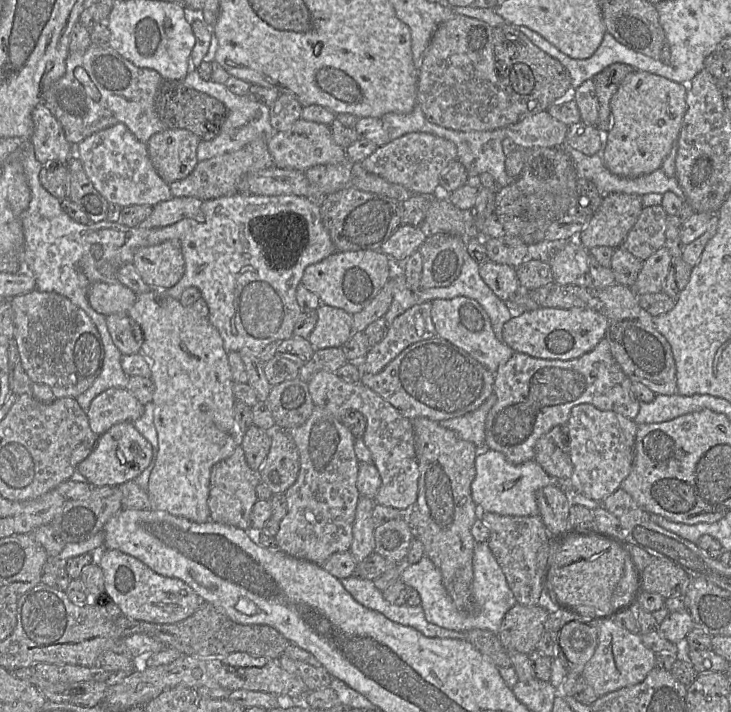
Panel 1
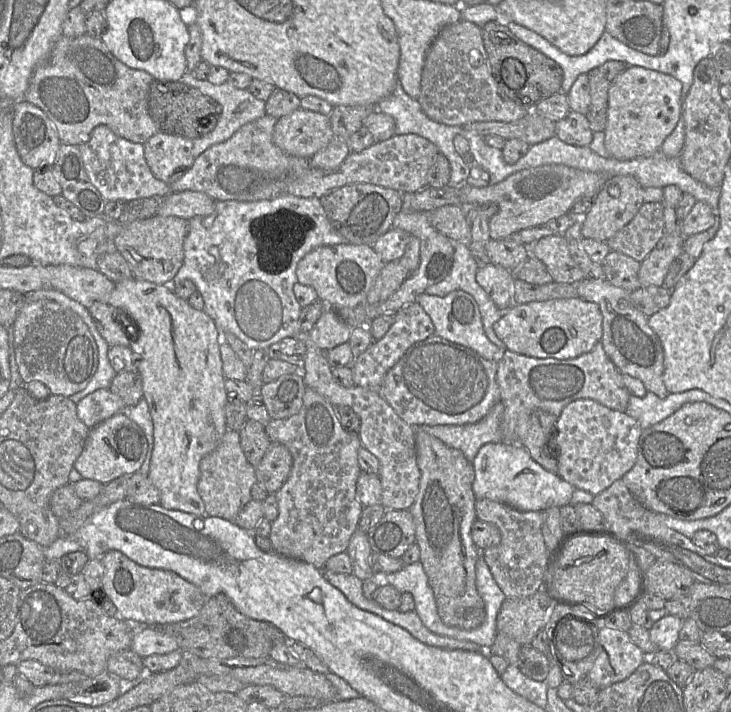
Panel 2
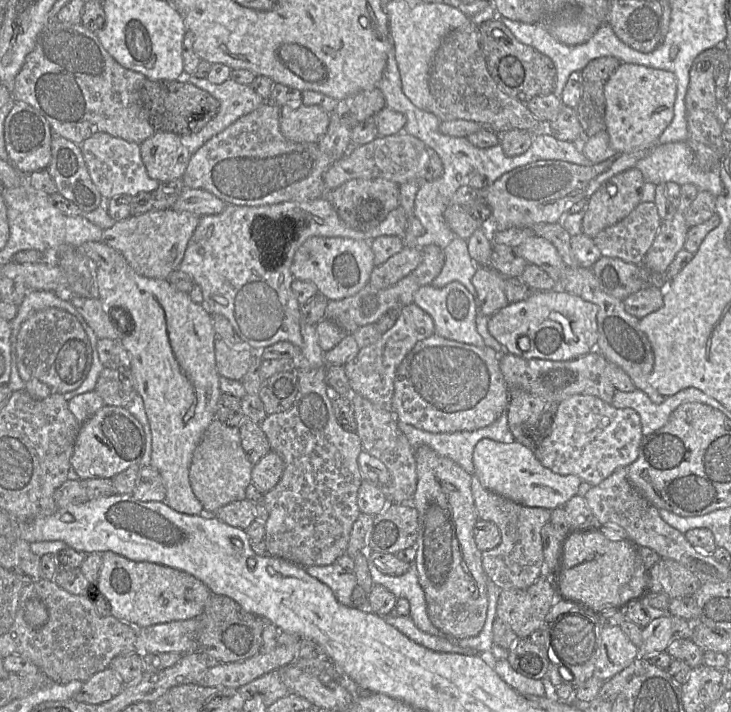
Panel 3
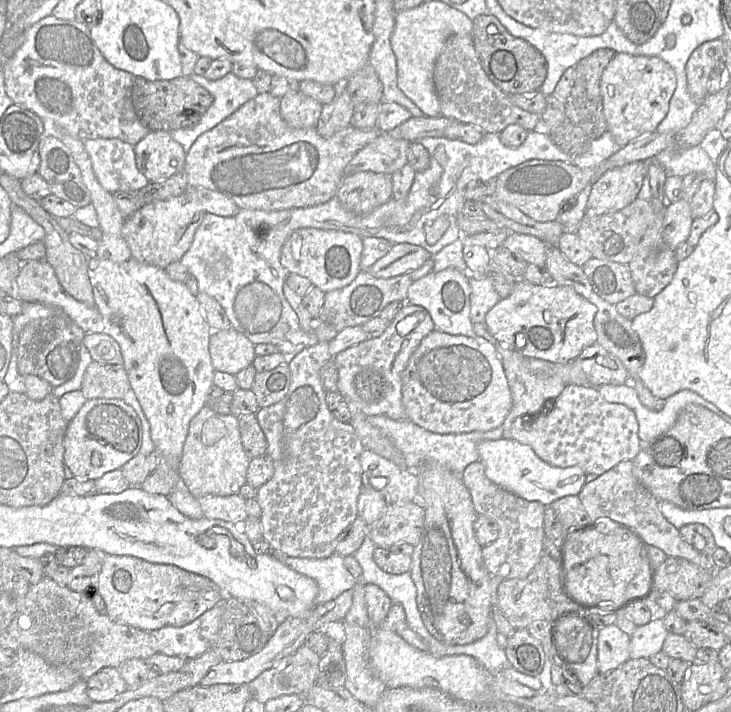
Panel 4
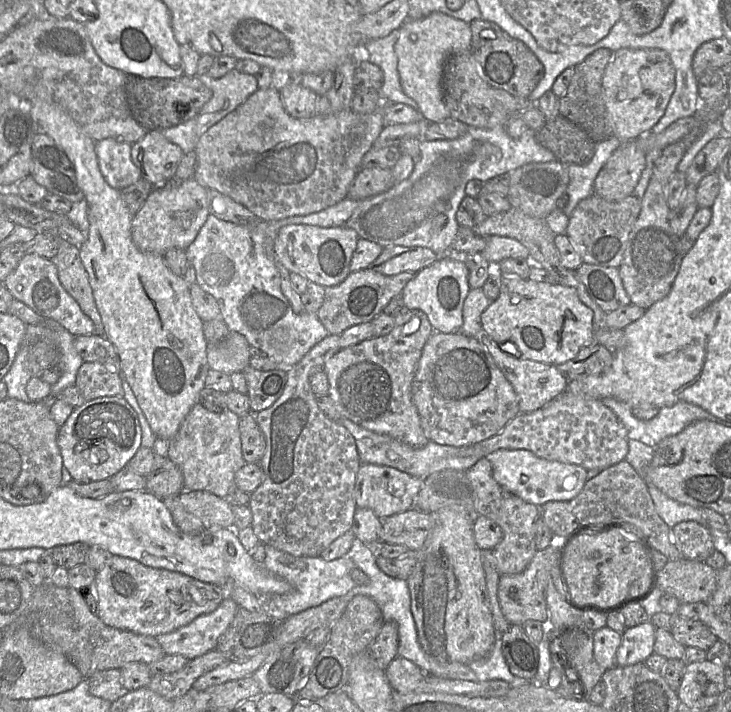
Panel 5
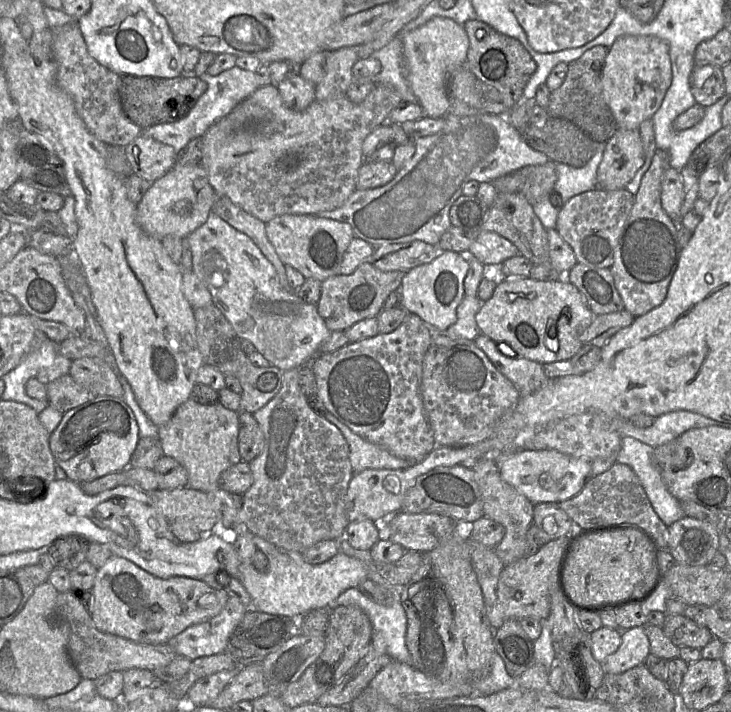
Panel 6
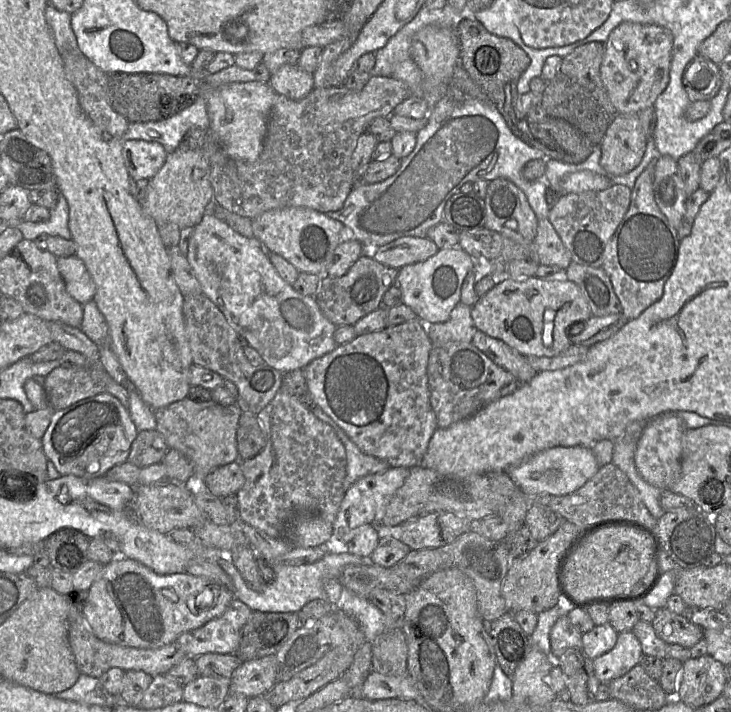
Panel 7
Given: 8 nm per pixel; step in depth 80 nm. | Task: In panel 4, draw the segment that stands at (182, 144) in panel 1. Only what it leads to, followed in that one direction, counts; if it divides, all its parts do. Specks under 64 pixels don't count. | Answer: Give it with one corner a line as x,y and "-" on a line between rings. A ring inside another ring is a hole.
150,130
133,146
136,165
149,183
166,180
184,169
187,154
168,131

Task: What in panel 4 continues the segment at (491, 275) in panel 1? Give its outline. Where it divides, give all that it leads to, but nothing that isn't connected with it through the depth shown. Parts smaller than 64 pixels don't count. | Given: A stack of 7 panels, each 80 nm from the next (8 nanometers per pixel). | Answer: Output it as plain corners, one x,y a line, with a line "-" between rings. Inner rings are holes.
470,276
470,320
473,324
483,323
486,313
500,300
488,276

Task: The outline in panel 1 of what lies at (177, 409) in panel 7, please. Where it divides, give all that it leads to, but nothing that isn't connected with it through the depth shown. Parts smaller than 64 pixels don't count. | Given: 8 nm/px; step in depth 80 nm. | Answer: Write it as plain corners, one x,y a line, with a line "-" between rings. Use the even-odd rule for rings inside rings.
238,446
231,456
211,470
208,496
210,520
251,531
251,511
258,500
256,487
259,483
258,472
248,465
242,446

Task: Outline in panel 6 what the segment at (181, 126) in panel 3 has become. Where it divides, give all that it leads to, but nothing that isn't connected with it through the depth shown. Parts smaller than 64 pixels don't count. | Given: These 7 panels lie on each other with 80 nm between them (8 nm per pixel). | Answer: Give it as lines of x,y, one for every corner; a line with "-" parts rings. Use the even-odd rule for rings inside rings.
129,74
121,75
118,93
124,114
134,124
145,129
158,124
176,122
185,117
206,89
206,83
194,74
181,74
174,78

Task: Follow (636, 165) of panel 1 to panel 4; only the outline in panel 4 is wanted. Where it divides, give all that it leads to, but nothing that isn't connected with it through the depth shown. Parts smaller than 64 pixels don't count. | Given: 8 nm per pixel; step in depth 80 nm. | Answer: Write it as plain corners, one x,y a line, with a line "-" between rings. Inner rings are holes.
615,53
600,79
607,131
614,141
620,147
624,147
630,141
656,131
657,126
668,113
675,88
675,71
661,58

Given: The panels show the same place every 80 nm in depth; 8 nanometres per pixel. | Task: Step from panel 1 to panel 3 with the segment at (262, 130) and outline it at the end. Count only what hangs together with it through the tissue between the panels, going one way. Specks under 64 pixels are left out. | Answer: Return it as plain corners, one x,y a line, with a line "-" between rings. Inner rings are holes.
186,74
183,78
215,97
220,105
215,117
199,132
180,135
181,142
190,154
195,153
204,143
223,131
241,116
257,109
265,100
251,85
240,84
232,78
221,84
210,82
207,78
197,78

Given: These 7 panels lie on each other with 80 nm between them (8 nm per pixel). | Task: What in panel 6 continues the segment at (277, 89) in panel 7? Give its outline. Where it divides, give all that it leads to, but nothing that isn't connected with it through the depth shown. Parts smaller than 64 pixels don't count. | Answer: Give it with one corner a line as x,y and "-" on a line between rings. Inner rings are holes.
289,74
276,87
284,105
291,110
302,111
315,100
315,84
299,74

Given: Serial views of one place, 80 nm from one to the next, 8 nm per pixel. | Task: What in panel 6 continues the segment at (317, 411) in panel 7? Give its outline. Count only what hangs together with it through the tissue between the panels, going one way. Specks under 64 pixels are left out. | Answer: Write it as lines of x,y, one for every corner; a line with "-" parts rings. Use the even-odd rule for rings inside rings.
329,413
318,415
335,425
344,436
349,445
349,459
354,474
366,469
405,469
416,463
398,458
378,445
363,439

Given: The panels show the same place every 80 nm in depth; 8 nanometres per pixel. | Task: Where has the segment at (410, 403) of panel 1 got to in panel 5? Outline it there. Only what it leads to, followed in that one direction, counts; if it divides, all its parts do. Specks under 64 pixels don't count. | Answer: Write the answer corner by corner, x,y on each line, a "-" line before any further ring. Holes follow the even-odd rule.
433,332
427,339
411,384
411,399
429,441
469,446
499,433
519,414
517,396
490,353
475,337

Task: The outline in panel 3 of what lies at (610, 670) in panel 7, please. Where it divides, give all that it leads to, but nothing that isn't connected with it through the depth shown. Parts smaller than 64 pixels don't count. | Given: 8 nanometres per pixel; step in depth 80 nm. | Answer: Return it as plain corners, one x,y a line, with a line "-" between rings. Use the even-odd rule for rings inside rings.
668,613
651,620
642,628
642,644
639,649
639,656
649,657
655,653
666,651
673,639
672,617

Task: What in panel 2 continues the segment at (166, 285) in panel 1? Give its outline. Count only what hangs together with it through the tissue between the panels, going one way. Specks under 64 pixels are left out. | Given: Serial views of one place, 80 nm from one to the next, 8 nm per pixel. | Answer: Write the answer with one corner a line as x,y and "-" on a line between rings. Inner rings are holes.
154,215
150,218
123,224
114,243
117,251
129,264
134,278
158,285
169,285
183,264
183,242
188,232
188,221
176,217

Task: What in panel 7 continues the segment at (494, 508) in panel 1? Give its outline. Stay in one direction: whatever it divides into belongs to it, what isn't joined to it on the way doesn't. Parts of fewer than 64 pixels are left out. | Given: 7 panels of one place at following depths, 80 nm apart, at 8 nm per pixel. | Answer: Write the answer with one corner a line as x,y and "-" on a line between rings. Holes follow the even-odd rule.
583,445
556,446
537,452
525,461
508,469
507,475
526,495
550,494
562,496
582,487
599,470
592,448

